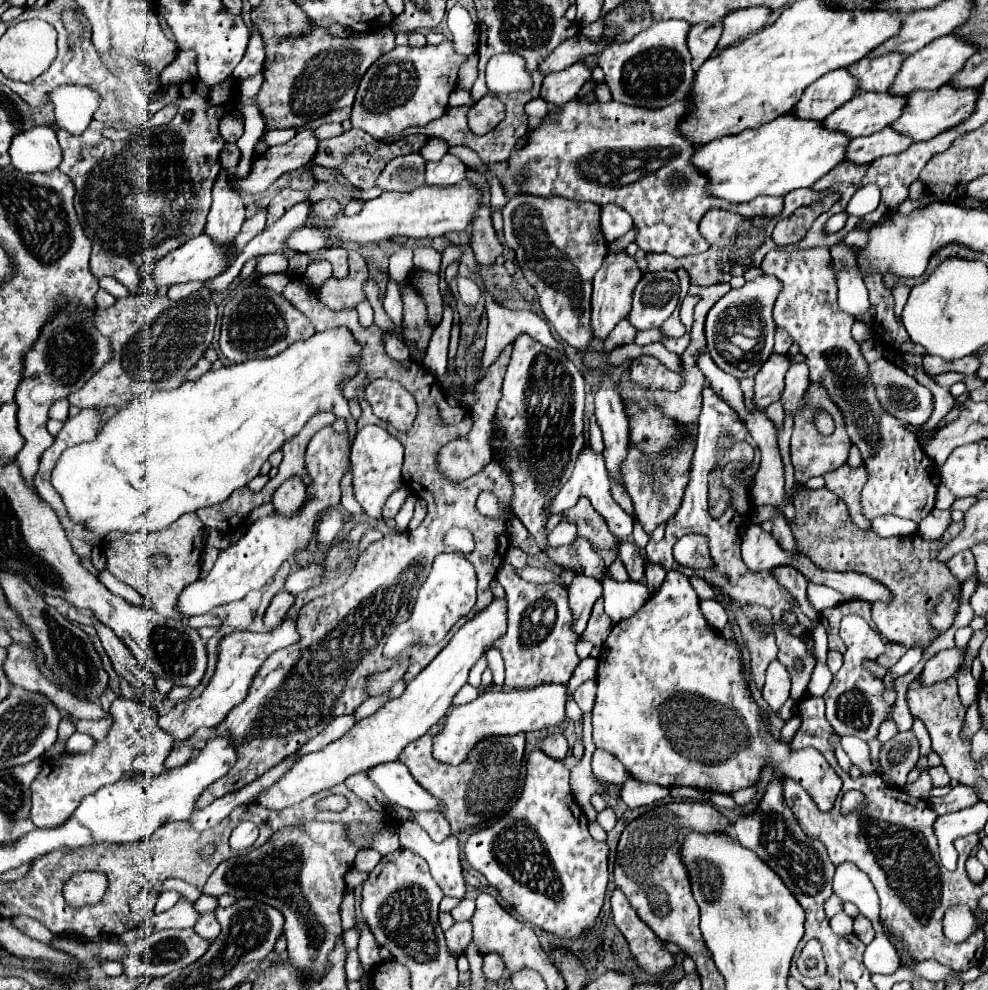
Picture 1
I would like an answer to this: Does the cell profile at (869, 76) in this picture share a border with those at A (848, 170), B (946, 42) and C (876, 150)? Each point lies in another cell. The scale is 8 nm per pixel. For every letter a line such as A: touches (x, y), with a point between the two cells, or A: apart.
A: apart
B: touches (896, 73)
C: apart

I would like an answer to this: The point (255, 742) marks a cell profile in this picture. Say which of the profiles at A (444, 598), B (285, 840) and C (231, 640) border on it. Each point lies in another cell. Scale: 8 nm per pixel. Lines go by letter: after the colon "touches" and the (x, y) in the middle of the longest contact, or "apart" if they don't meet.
A: touches (412, 609)
B: apart
C: touches (257, 672)

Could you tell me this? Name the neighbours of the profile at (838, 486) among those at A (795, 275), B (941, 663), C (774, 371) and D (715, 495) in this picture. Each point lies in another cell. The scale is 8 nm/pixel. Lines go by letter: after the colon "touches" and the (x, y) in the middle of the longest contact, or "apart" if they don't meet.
A: touches (861, 492)
B: apart
C: apart
D: apart

